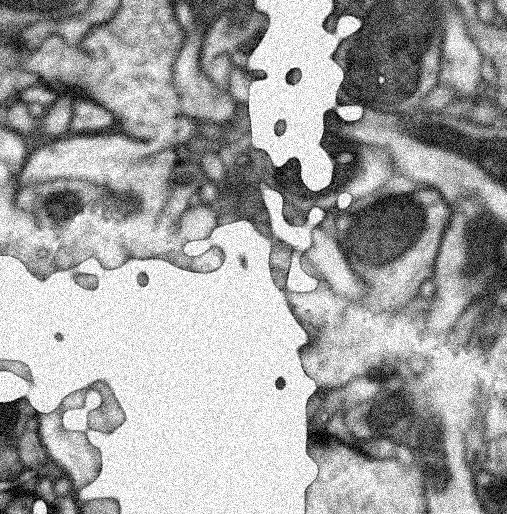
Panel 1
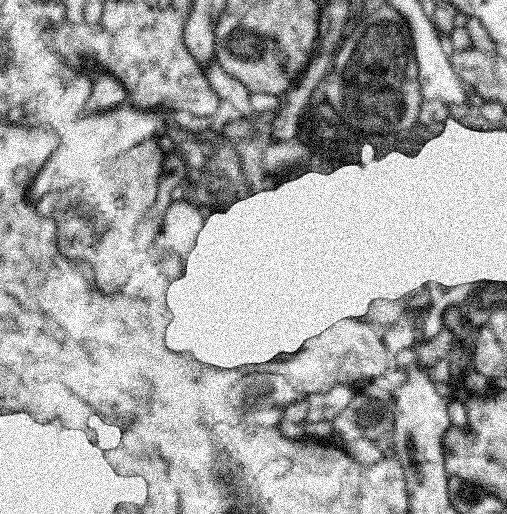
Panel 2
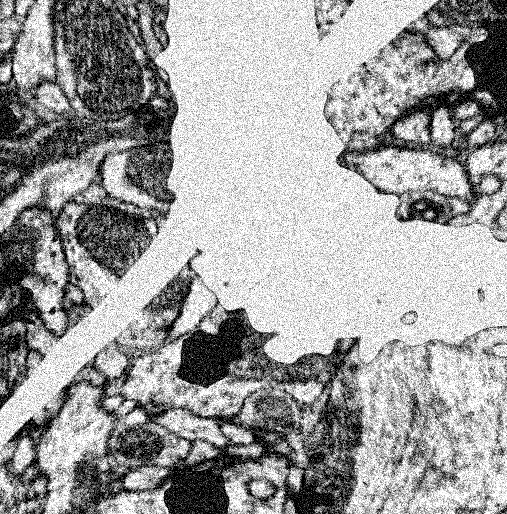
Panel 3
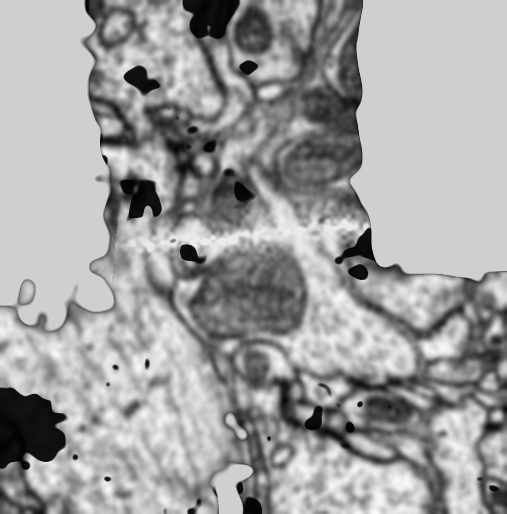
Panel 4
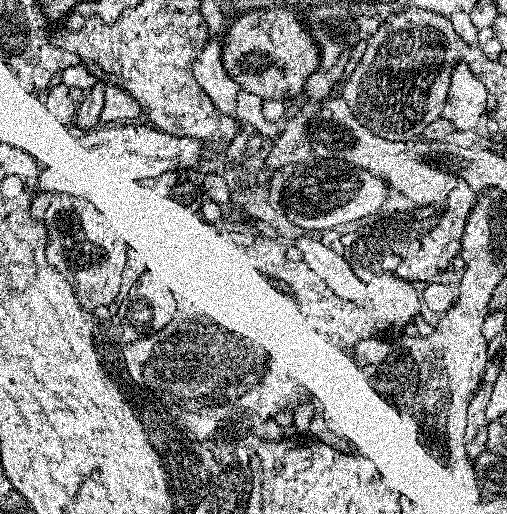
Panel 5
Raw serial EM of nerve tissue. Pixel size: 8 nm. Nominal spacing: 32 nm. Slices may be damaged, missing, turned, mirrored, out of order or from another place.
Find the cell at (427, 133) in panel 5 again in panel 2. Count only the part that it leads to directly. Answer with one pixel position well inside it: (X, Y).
(433, 112)

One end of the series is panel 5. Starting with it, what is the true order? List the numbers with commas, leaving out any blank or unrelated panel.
5, 1, 3, 2, 4

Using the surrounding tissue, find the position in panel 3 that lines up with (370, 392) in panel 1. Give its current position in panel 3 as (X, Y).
(164, 423)

